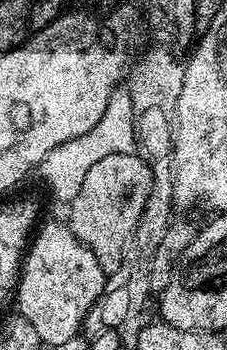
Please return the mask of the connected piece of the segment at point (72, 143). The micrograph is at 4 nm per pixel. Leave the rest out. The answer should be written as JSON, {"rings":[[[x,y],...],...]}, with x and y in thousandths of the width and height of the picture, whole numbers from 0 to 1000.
{"rings":[[[542,249],[502,254],[449,337],[392,374],[242,420],[189,454],[172,477],[172,497],[198,514],[207,537],[233,549],[233,563],[273,580],[317,574],[322,560],[348,546],[383,489],[436,466],[436,454],[471,454],[471,443],[524,443],[529,437],[581,437],[586,411],[586,309],[568,263]]]}

